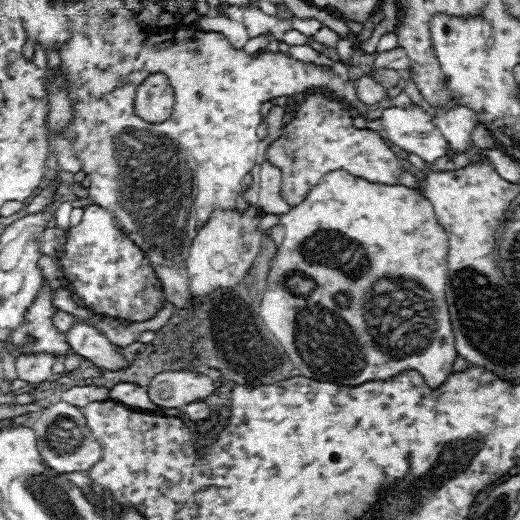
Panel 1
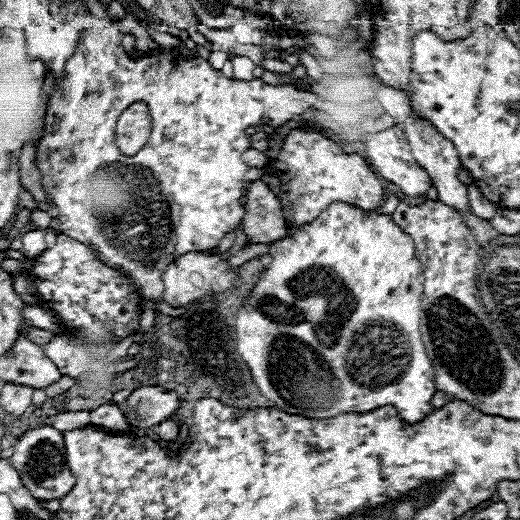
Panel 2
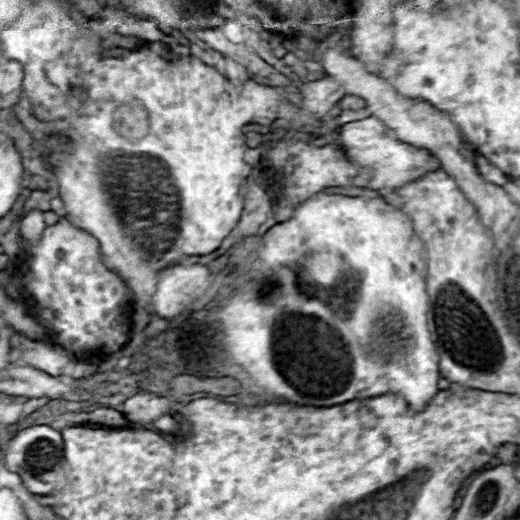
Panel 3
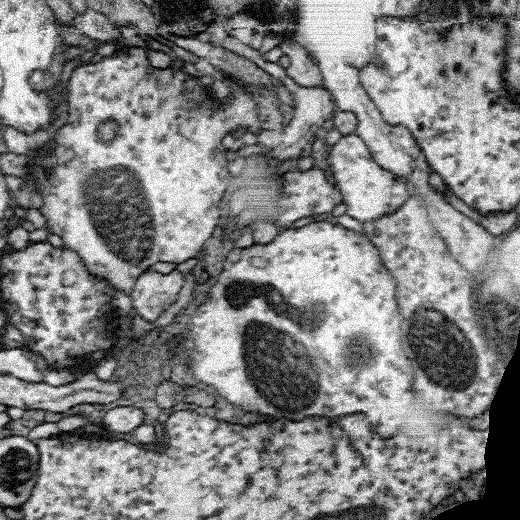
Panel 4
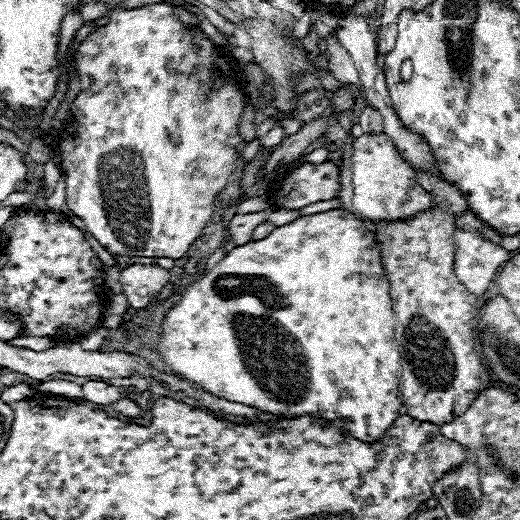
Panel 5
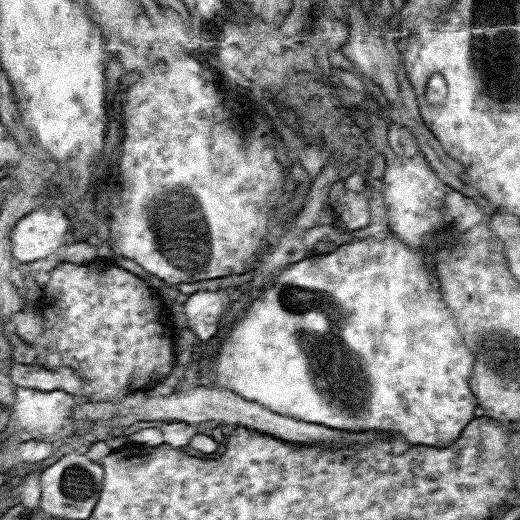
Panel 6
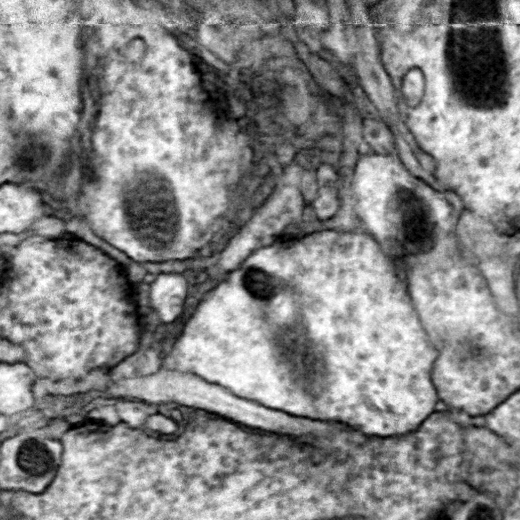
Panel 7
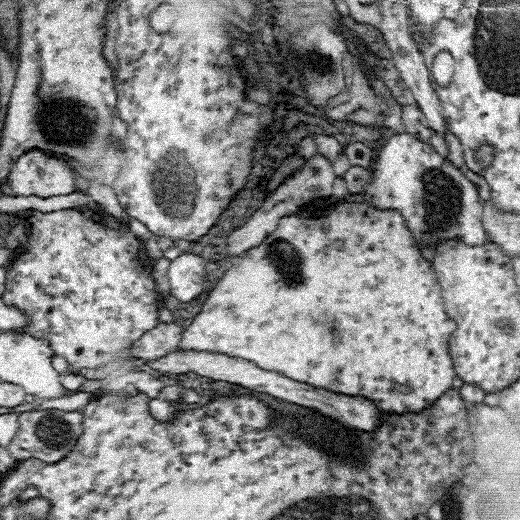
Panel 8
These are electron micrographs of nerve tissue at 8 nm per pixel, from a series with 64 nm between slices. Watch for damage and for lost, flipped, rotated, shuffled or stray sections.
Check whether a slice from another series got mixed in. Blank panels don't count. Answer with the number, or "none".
none

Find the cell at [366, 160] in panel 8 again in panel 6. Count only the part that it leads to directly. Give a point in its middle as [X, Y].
[355, 182]

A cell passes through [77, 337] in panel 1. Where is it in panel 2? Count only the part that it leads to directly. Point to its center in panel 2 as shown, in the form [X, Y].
[70, 354]

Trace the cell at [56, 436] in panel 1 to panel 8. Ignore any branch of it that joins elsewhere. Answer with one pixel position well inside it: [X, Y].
[50, 434]

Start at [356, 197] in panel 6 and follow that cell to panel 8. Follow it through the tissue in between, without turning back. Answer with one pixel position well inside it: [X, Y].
[357, 178]

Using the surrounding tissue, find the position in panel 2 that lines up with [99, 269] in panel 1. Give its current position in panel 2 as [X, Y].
[79, 292]

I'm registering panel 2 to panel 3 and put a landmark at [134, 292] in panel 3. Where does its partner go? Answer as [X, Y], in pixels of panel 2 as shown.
[139, 283]

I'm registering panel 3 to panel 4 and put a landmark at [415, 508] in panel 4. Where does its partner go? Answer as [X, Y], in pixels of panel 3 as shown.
[447, 477]

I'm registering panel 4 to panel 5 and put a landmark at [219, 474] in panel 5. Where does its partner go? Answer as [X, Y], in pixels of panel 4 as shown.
[224, 486]

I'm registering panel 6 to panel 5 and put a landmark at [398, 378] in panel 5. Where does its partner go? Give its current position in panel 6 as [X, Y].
[471, 382]

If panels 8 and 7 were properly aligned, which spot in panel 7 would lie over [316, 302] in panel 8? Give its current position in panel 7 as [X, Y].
[286, 330]

